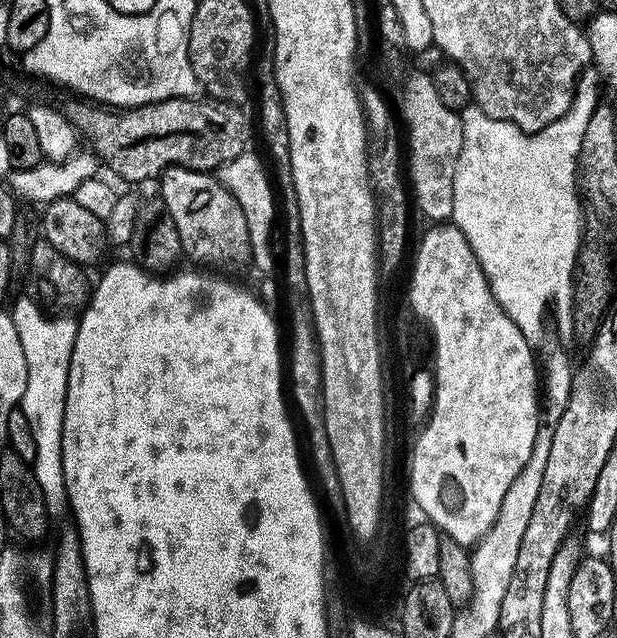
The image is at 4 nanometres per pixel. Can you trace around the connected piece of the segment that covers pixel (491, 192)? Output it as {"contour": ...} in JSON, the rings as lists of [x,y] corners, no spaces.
{"contour":[[[584,71],[577,83],[570,109],[543,132],[522,132],[508,121],[490,118],[477,106],[467,107],[461,113],[463,150],[454,178],[452,223],[472,246],[486,279],[490,281],[490,293],[506,311],[508,318],[520,326],[520,332],[532,346],[538,346],[546,336],[546,307],[550,299],[554,296],[560,307],[569,309],[576,295],[578,253],[584,243],[584,200],[580,195],[578,155],[580,142],[584,142],[588,118],[592,118],[592,110],[596,110],[600,102],[598,84],[599,77],[593,71]]]}

